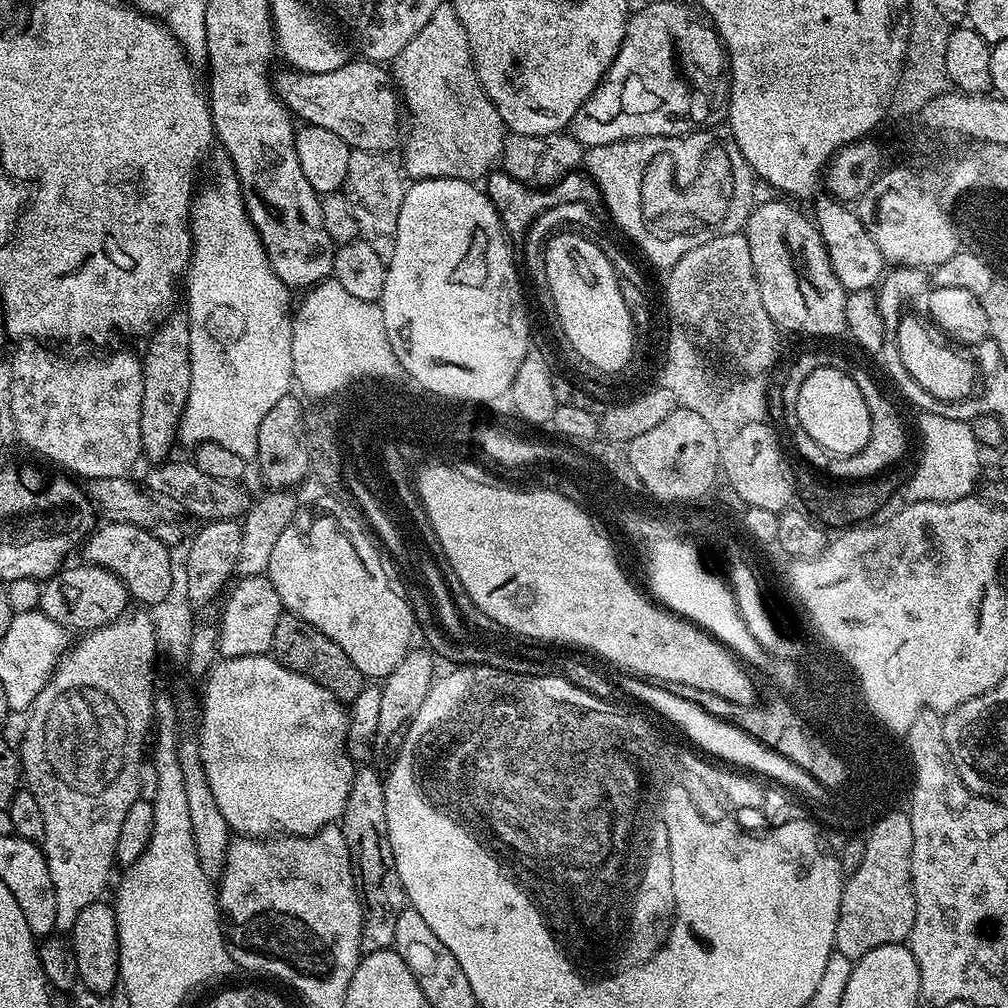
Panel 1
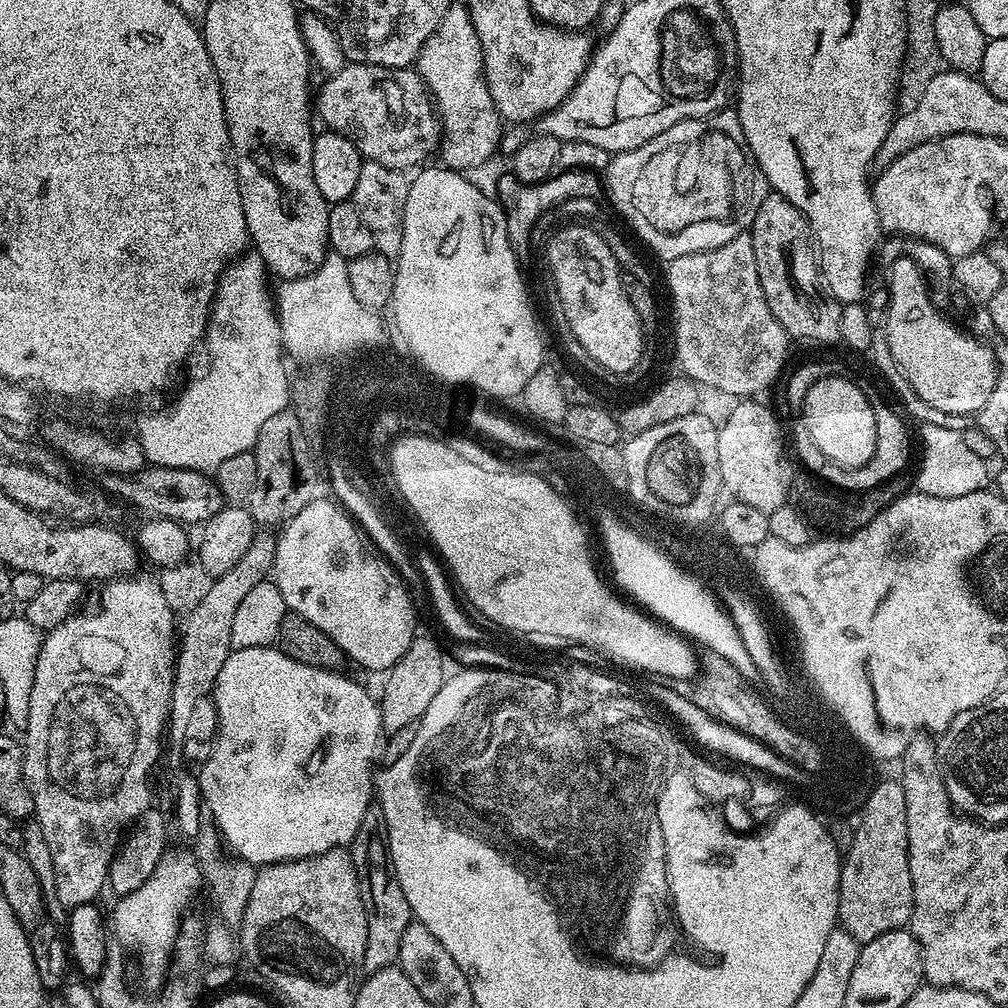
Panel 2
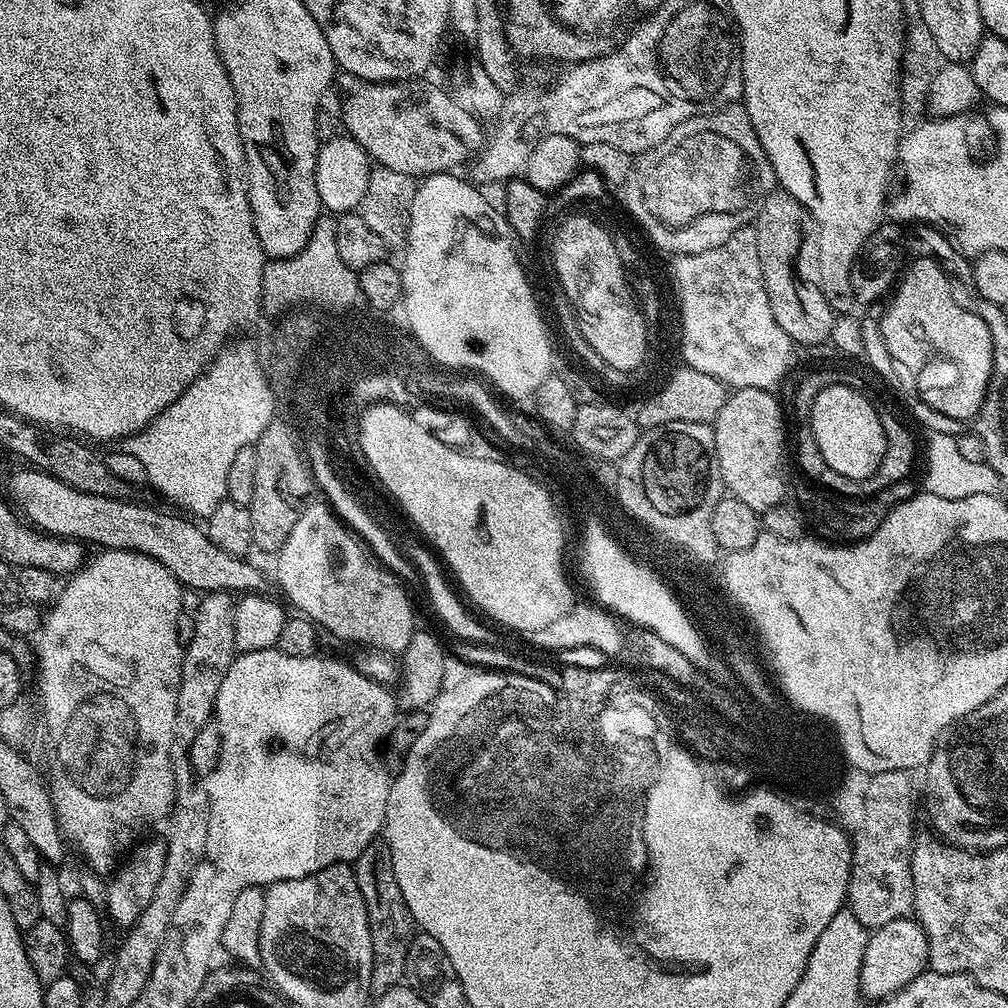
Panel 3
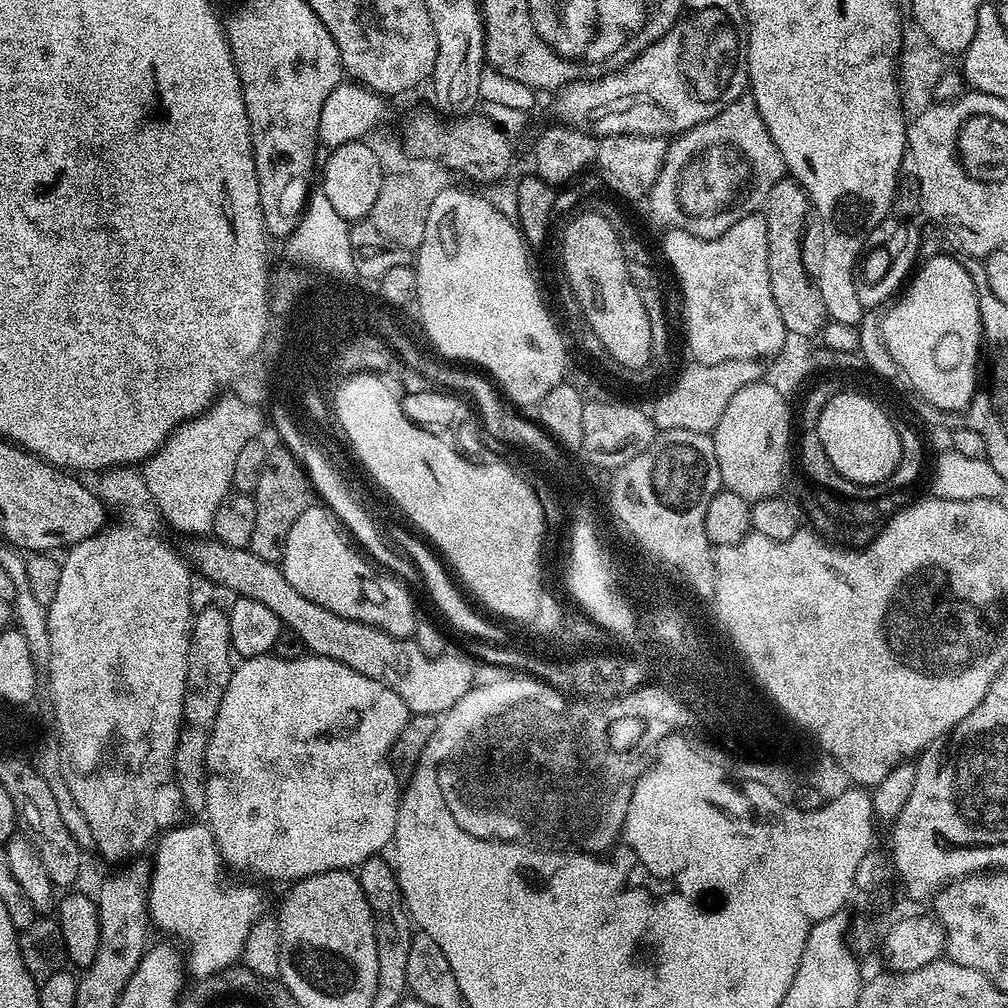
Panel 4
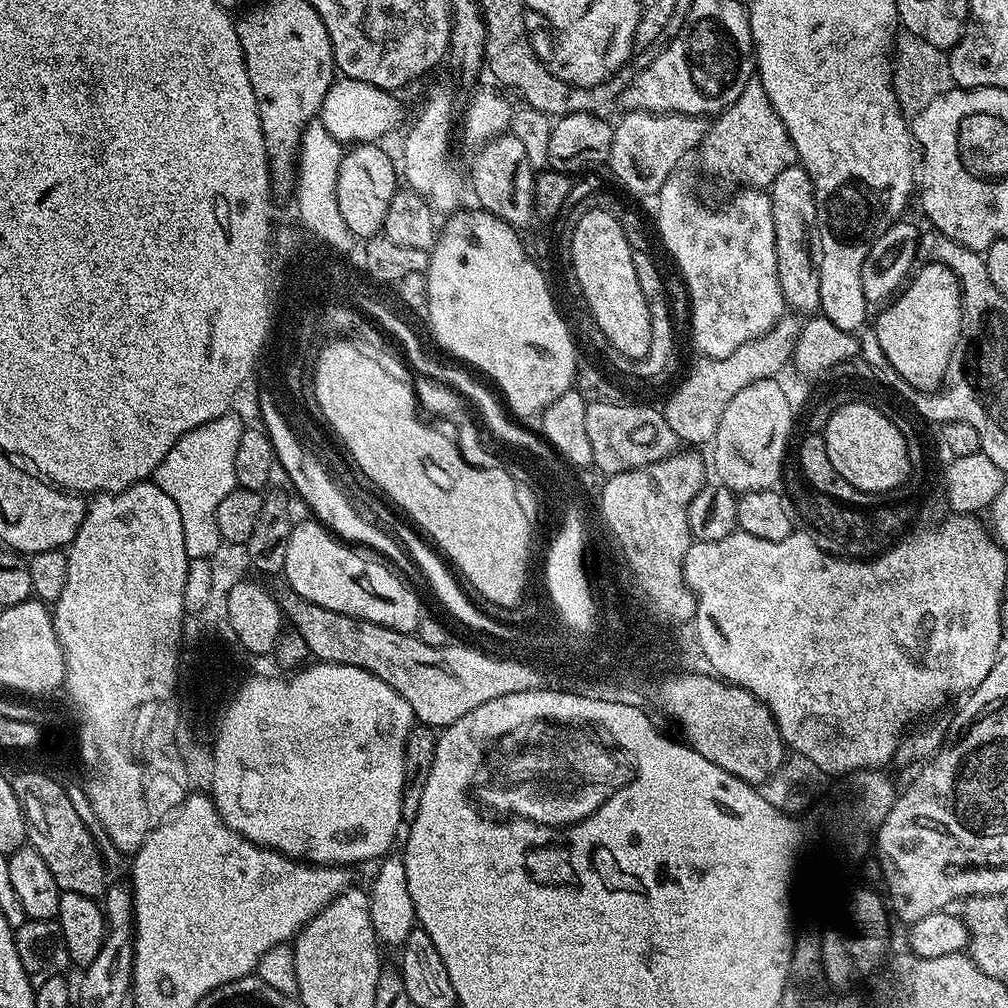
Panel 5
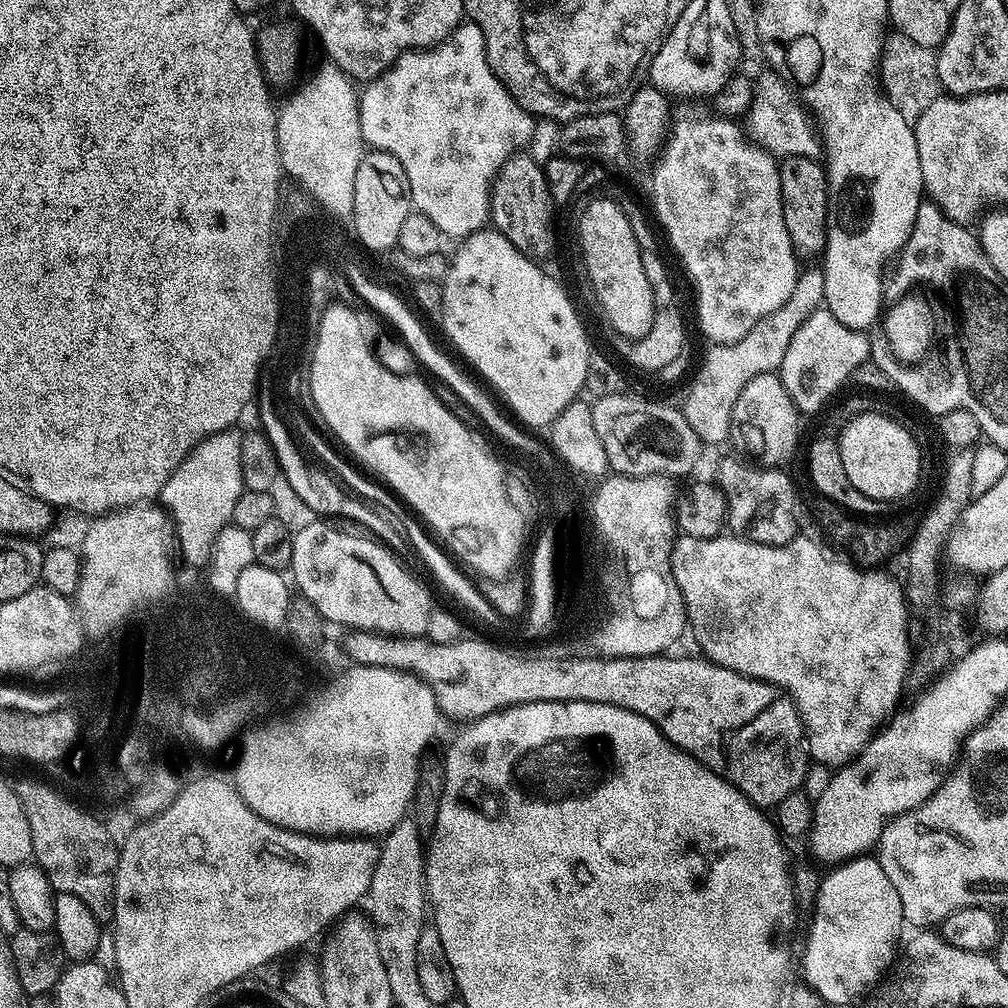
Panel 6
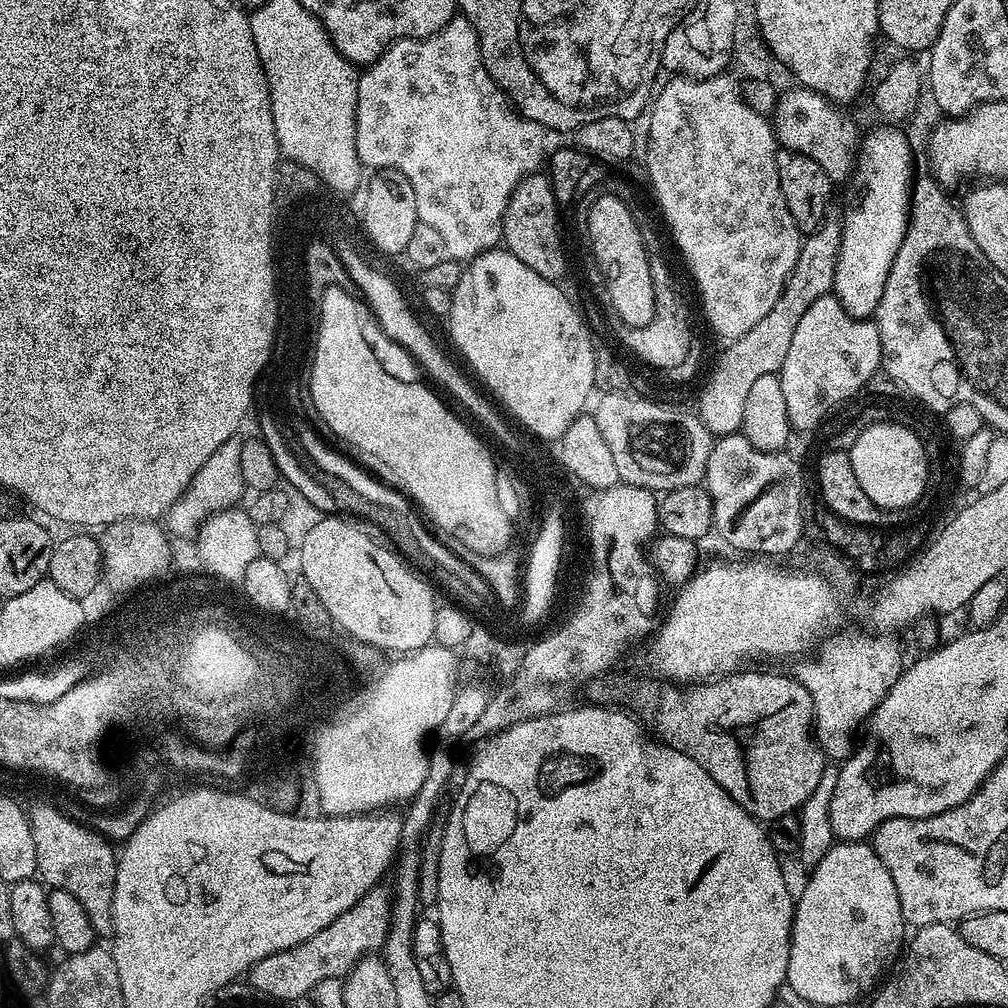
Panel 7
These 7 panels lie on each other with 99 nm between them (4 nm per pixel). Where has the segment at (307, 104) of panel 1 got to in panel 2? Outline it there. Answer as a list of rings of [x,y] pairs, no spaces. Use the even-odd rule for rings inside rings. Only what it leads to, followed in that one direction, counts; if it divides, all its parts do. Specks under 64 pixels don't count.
[[[345,63],[337,72],[331,73],[328,80],[320,88],[320,93],[315,93],[314,108],[324,119],[323,127],[329,132],[342,134],[360,151],[364,160],[373,160],[387,168],[397,170],[415,169],[423,165],[428,155],[437,151],[442,135],[440,118],[431,95],[418,72],[412,68],[383,68],[373,64]]]

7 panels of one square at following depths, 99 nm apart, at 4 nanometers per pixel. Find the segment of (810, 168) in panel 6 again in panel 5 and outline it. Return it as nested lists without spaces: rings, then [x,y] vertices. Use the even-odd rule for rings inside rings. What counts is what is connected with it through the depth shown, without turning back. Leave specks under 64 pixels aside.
[[[799,166],[782,170],[774,178],[770,189],[772,213],[774,214],[774,246],[778,254],[778,286],[782,286],[782,298],[785,305],[796,314],[816,314],[820,312],[820,274],[814,263],[814,252],[808,249],[808,220],[816,220],[816,195],[810,174]]]

